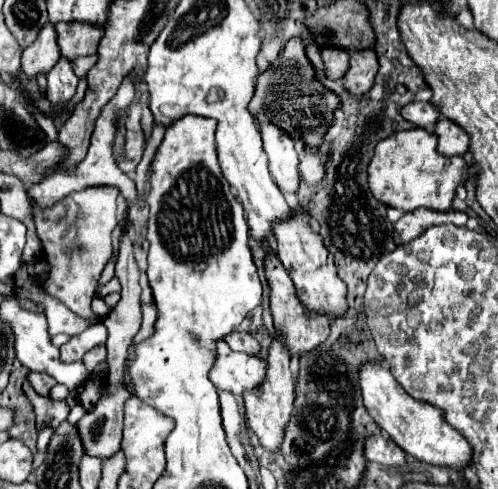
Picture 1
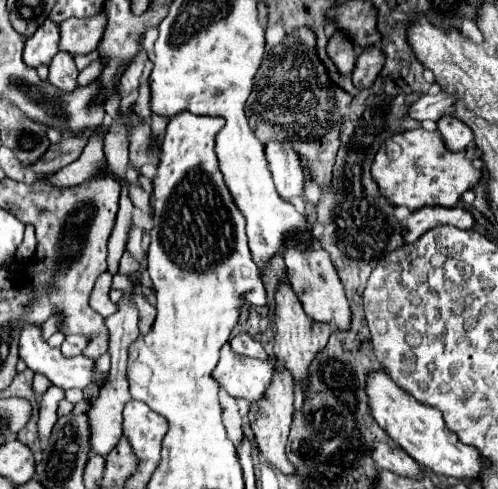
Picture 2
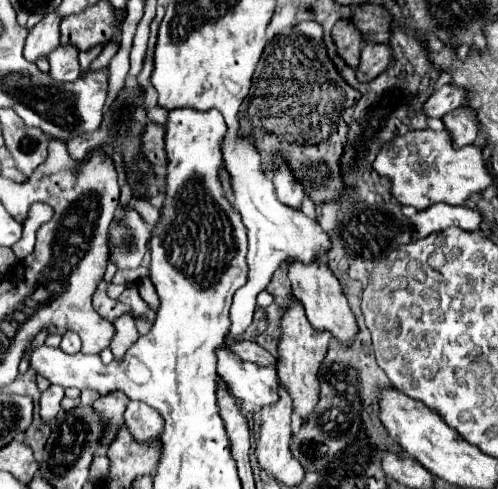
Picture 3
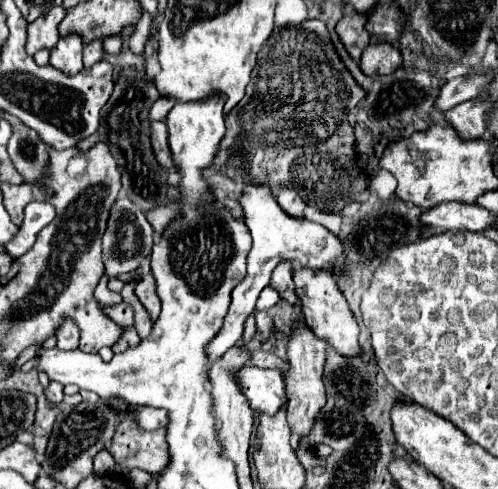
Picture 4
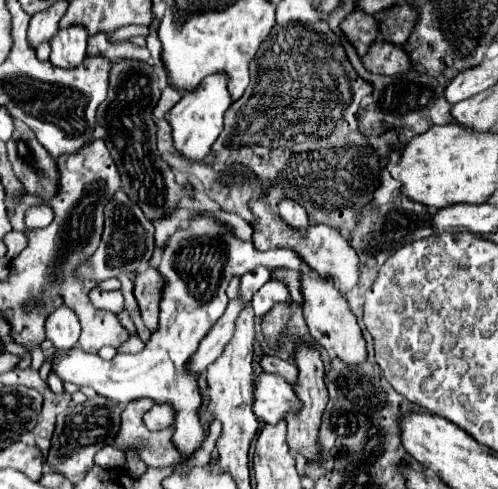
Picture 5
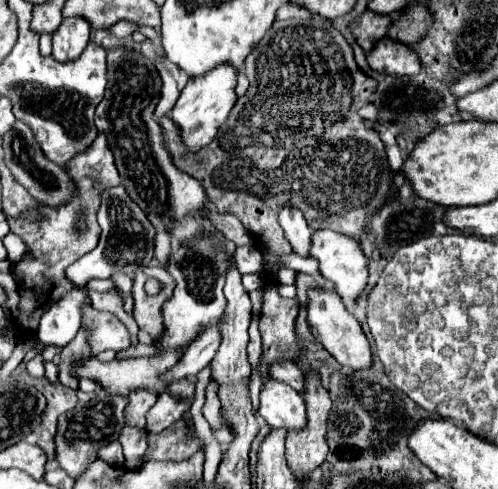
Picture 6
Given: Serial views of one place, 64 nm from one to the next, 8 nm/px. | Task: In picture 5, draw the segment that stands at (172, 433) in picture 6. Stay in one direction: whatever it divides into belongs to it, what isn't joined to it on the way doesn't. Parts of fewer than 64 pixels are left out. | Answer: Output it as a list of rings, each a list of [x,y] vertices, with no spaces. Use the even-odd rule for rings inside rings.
[[[148,398],[132,400],[122,412],[122,426],[116,436],[116,446],[122,450],[138,448],[140,458],[154,468],[174,466],[182,460],[180,450],[172,442],[172,428],[150,432],[144,428],[142,416],[154,405]]]

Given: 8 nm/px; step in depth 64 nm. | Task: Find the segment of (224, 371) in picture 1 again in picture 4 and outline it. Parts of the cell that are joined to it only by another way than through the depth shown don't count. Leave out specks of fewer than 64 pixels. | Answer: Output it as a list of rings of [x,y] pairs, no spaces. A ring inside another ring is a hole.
[[[246,364],[236,376],[240,378],[240,388],[244,396],[248,396],[248,402],[256,414],[274,416],[282,406],[288,404],[282,372],[260,370],[256,366],[250,368],[250,364]]]

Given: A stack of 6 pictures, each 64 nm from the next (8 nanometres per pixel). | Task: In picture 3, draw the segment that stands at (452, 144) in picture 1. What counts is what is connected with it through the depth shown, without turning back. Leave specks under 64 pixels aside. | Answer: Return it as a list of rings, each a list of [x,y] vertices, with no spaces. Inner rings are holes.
[[[460,106],[452,112],[448,112],[442,118],[446,130],[450,130],[452,140],[456,144],[456,148],[472,144],[476,140],[476,134],[480,132],[480,124],[478,124],[478,116],[472,108],[468,106]]]

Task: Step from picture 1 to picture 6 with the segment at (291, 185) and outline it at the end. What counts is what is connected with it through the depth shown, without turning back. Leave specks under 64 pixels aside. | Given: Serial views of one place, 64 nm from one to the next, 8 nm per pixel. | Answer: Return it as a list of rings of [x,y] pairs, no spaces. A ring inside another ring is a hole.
[[[284,208],[278,216],[278,222],[280,222],[288,242],[292,244],[292,252],[302,258],[308,258],[310,246],[312,246],[312,230],[308,228],[302,212],[296,208]]]

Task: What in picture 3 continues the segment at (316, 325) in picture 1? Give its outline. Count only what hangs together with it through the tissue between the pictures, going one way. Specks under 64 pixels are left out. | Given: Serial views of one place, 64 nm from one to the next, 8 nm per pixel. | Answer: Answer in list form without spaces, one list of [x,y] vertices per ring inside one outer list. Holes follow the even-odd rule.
[[[292,302],[286,310],[286,314],[282,316],[282,338],[280,338],[280,346],[278,346],[278,378],[282,382],[282,386],[286,388],[286,392],[292,398],[292,412],[296,414],[298,420],[306,420],[318,400],[320,400],[320,382],[318,382],[318,372],[320,366],[324,362],[326,350],[328,350],[328,342],[332,336],[328,336],[328,332],[316,332],[310,322],[304,316],[304,308],[300,302]]]

